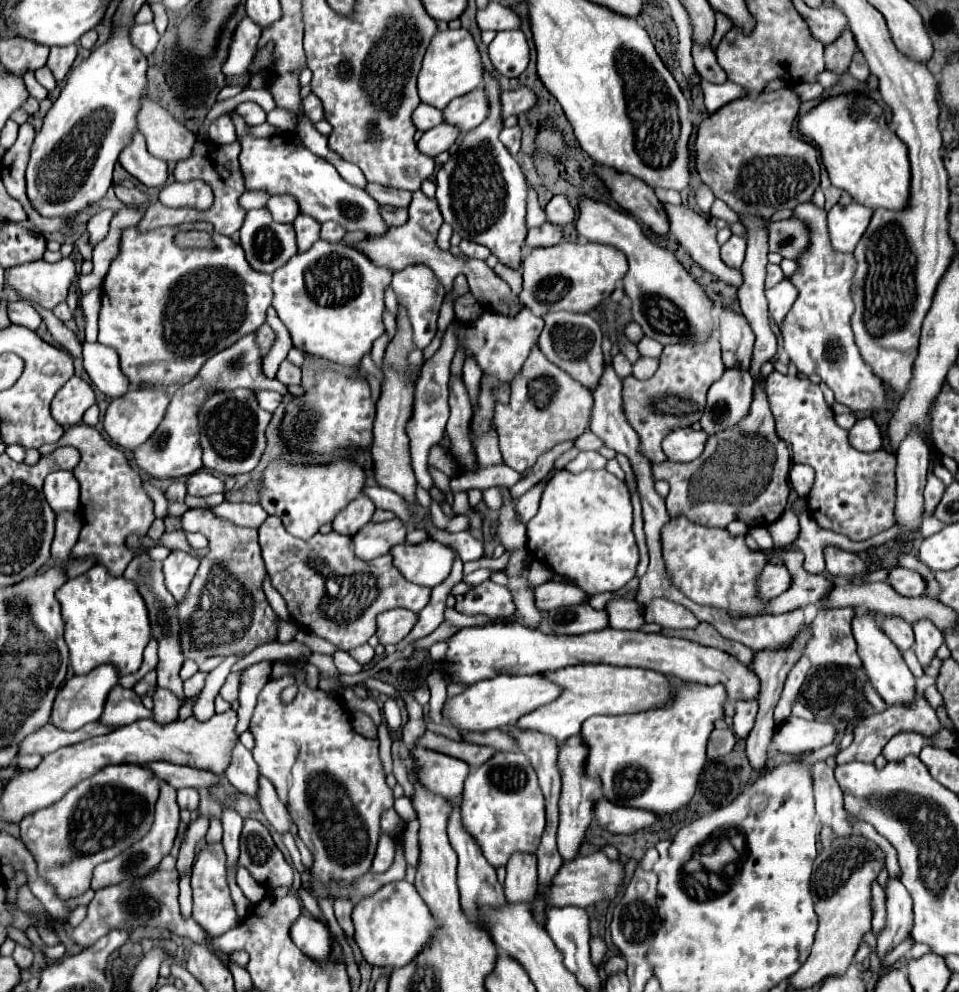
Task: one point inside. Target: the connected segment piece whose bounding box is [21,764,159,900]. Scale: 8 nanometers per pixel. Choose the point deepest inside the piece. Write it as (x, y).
(100, 818)

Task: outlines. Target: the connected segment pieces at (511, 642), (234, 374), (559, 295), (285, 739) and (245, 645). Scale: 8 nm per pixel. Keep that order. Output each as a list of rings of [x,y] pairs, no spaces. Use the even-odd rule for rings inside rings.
[[[519,622],[493,624],[485,628],[463,628],[449,638],[445,676],[457,678],[465,684],[475,684],[485,678],[495,678],[499,674],[539,674],[573,664],[617,664],[617,666],[637,666],[663,672],[667,676],[677,676],[683,682],[695,682],[705,686],[723,684],[727,698],[747,700],[757,698],[761,682],[757,674],[737,658],[717,648],[707,648],[697,642],[681,638],[665,638],[661,634],[629,632],[605,628],[599,632],[587,632],[581,636],[565,634],[543,634],[537,628],[525,628]]]
[[[255,332],[247,334],[239,338],[237,344],[209,358],[189,384],[177,388],[171,394],[169,414],[165,416],[165,422],[161,422],[157,434],[153,434],[153,438],[149,438],[149,442],[145,442],[141,450],[135,450],[135,460],[139,468],[143,468],[155,478],[181,478],[181,476],[201,470],[203,450],[201,450],[201,440],[199,440],[197,412],[205,404],[205,400],[215,392],[233,390],[233,388],[249,388],[257,392],[257,390],[275,390],[279,386],[277,380],[269,380],[261,370],[261,354],[259,354],[259,344],[255,336],[257,336]]]
[[[559,242],[549,248],[533,248],[523,260],[523,290],[519,300],[535,316],[547,312],[591,312],[611,296],[617,282],[627,272],[627,258],[621,250],[609,244],[577,244]]]
[[[287,674],[269,680],[263,686],[251,718],[251,732],[255,736],[253,758],[261,774],[273,782],[279,798],[287,802],[289,814],[299,828],[299,838],[311,850],[315,858],[311,874],[323,882],[337,880],[337,878],[353,880],[369,872],[371,860],[377,850],[377,840],[381,834],[381,826],[379,826],[381,814],[389,810],[395,802],[393,790],[385,782],[385,772],[379,758],[379,740],[369,740],[357,734],[351,726],[347,708],[341,702],[337,702],[337,698],[329,698],[329,694],[319,688],[309,688],[307,684],[299,684],[293,702],[285,704],[281,700],[281,692],[291,684],[295,684],[295,678]]]
[[[206,508],[188,509],[181,522],[185,532],[205,534],[211,548],[201,560],[185,602],[179,604],[181,648],[185,658],[197,660],[217,654],[249,654],[253,648],[273,642],[277,638],[277,616],[263,592],[267,570],[257,544],[257,530],[223,522]]]

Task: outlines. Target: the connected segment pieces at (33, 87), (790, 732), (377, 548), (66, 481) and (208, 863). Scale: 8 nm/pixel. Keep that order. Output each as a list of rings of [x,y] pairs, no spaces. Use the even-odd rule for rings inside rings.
[[[27,72],[23,76],[24,84],[29,92],[29,95],[33,96],[40,102],[48,96],[48,91],[37,82],[35,76],[33,75],[33,72]]]
[[[787,718],[787,722],[781,724],[777,734],[773,736],[773,742],[781,752],[789,754],[803,754],[813,752],[817,748],[829,746],[837,740],[837,728],[829,722],[809,722],[803,718]]]
[[[399,518],[379,522],[379,524],[369,522],[353,536],[355,554],[357,554],[357,558],[361,558],[365,562],[375,560],[375,558],[387,554],[393,546],[403,544],[405,534],[407,534],[407,526]]]
[[[67,470],[51,472],[45,478],[43,492],[55,514],[79,510],[79,490],[77,490],[77,480],[73,478],[73,472],[67,472]]]
[[[205,844],[205,848],[199,852],[195,864],[193,864],[193,876],[191,876],[191,888],[193,888],[193,920],[211,936],[221,936],[225,930],[231,930],[239,920],[237,912],[231,900],[231,894],[227,890],[227,878],[225,878],[225,850],[221,844]]]

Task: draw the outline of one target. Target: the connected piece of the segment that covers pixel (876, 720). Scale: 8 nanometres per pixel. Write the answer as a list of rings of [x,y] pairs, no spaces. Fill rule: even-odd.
[[[917,694],[917,702],[913,702],[913,706],[889,706],[889,708],[887,708],[885,712],[881,712],[881,714],[865,716],[865,718],[859,722],[859,726],[855,728],[855,740],[853,740],[853,744],[851,744],[849,748],[841,750],[841,752],[835,756],[835,762],[837,762],[837,766],[847,764],[847,762],[853,762],[853,760],[859,760],[859,762],[873,762],[873,760],[881,754],[883,746],[885,746],[895,734],[899,734],[899,732],[917,732],[917,734],[921,734],[921,736],[925,736],[925,738],[931,738],[931,736],[935,736],[939,730],[941,730],[941,724],[939,724],[939,718],[937,718],[935,710],[927,704],[927,700],[925,700],[921,694]]]

